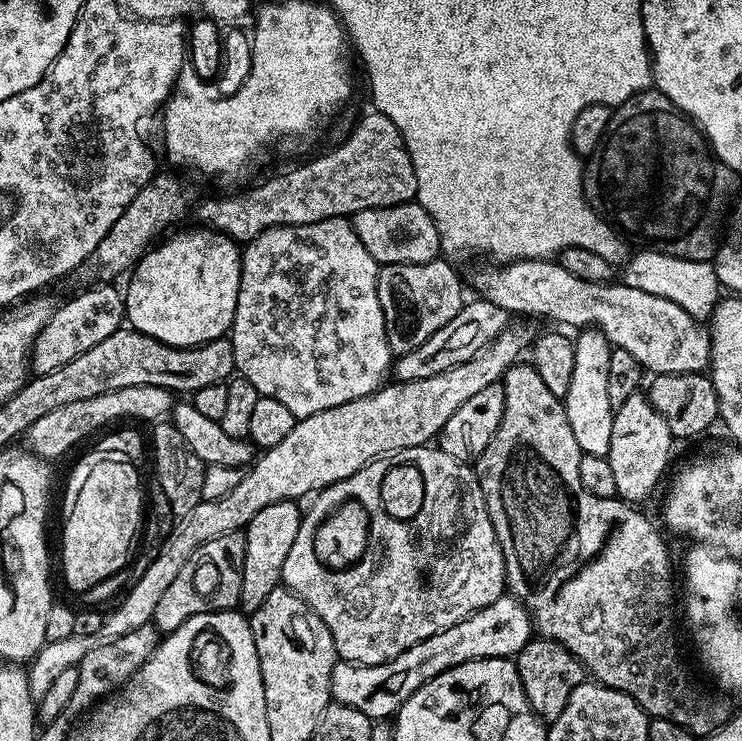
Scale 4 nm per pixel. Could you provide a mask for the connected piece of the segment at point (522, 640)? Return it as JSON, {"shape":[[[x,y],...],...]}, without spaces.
{"shape":[[[511,594],[499,596],[490,606],[482,606],[474,614],[462,618],[454,626],[442,630],[438,634],[430,634],[422,642],[410,646],[402,654],[390,658],[381,664],[352,664],[349,660],[337,659],[334,670],[330,674],[330,686],[332,687],[332,700],[337,704],[354,706],[354,710],[362,710],[372,721],[380,722],[400,711],[400,707],[417,692],[426,682],[430,682],[438,674],[458,666],[462,662],[481,660],[482,658],[512,658],[517,652],[533,639],[534,629],[532,617],[529,616],[527,608]]]}

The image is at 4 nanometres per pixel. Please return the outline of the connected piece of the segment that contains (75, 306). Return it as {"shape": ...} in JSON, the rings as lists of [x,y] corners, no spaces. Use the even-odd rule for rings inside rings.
{"shape":[[[100,282],[97,288],[88,288],[77,294],[73,300],[53,311],[51,319],[38,334],[34,345],[34,368],[37,373],[58,370],[58,366],[66,366],[70,358],[78,358],[78,354],[86,354],[93,346],[98,346],[105,338],[110,338],[114,330],[125,323],[124,292],[116,289],[112,282]]]}

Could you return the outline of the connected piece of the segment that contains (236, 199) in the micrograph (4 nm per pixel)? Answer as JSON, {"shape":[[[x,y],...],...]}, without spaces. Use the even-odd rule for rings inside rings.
{"shape":[[[369,110],[329,156],[316,156],[309,164],[300,164],[281,176],[255,184],[249,192],[237,196],[202,201],[196,208],[200,219],[197,221],[216,232],[225,232],[234,241],[247,242],[258,238],[267,228],[313,224],[339,216],[351,218],[362,210],[410,204],[418,190],[414,162],[410,162],[398,126],[386,114],[375,110]]]}

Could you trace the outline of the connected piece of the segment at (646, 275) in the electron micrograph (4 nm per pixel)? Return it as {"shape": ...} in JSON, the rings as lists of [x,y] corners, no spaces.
{"shape":[[[655,248],[642,250],[634,255],[626,266],[623,283],[645,290],[646,293],[668,298],[682,306],[692,317],[706,320],[711,317],[719,301],[720,283],[715,265],[709,261],[678,259],[676,256],[659,252]]]}

